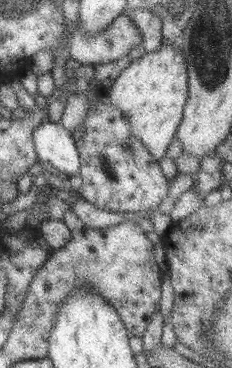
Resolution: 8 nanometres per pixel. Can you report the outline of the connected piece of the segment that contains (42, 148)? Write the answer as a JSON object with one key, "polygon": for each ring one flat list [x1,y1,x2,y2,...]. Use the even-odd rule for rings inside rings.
{"polygon":[[44,122,32,134,37,157,71,177,80,171,81,161,71,132,61,123]]}

